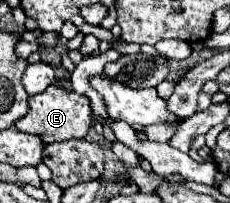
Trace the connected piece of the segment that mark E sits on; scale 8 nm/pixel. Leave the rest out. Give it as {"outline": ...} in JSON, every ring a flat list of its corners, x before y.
{"outline":[[52,84,42,94,28,98,28,112,16,122,16,128,28,134,38,136,44,144,60,142,60,140,72,140,72,138,84,138,92,120,90,100,86,96,80,96,76,92,66,92,60,86]]}

